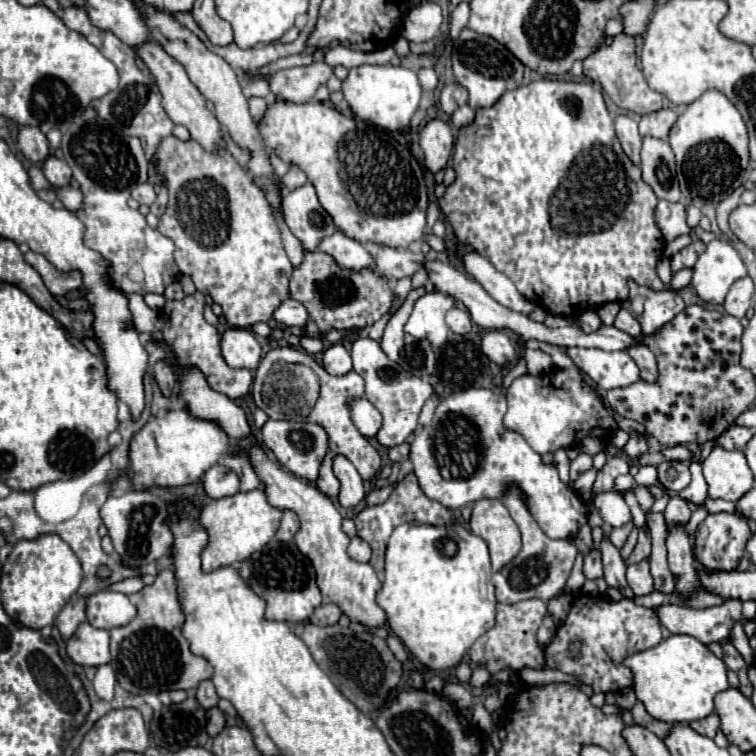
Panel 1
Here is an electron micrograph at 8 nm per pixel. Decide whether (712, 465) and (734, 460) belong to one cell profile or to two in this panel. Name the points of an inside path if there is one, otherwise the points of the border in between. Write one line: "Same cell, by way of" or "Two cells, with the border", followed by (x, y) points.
Same cell, by way of (723, 458)

